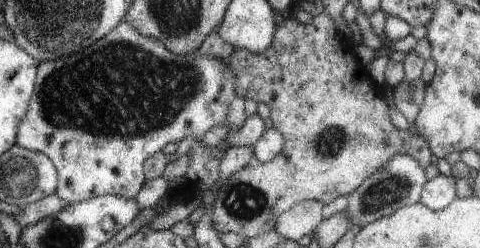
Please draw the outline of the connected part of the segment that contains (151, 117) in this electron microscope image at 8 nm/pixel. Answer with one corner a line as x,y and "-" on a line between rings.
122,21
117,28
101,40
95,41
89,45
89,49
81,49
77,55
69,55
69,57
59,57
61,61
43,61
40,66
40,72
36,77
35,92
32,95
29,111
21,121
19,131
17,131
17,146
23,146
25,149
45,153
51,158
59,171
59,187
56,189
56,195
59,199
63,199
67,204
75,204
81,201
91,199
101,195
113,194
125,198
133,198
137,195
145,183
145,175
143,175
143,161
148,160
155,153
161,152
169,143
177,143
184,137
196,138
202,140
205,133
215,127
222,126
223,119
227,115
229,109
229,101
236,97
235,93
235,73
229,67
230,62
227,59
219,59
219,57
201,57
197,51
185,55
173,54
159,41
159,39
151,39
151,37
143,37
133,25
129,25

